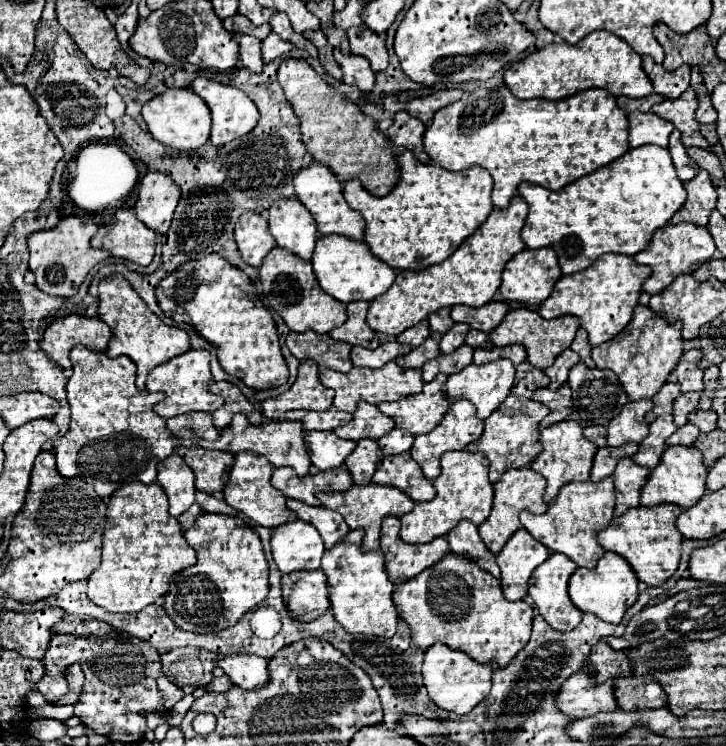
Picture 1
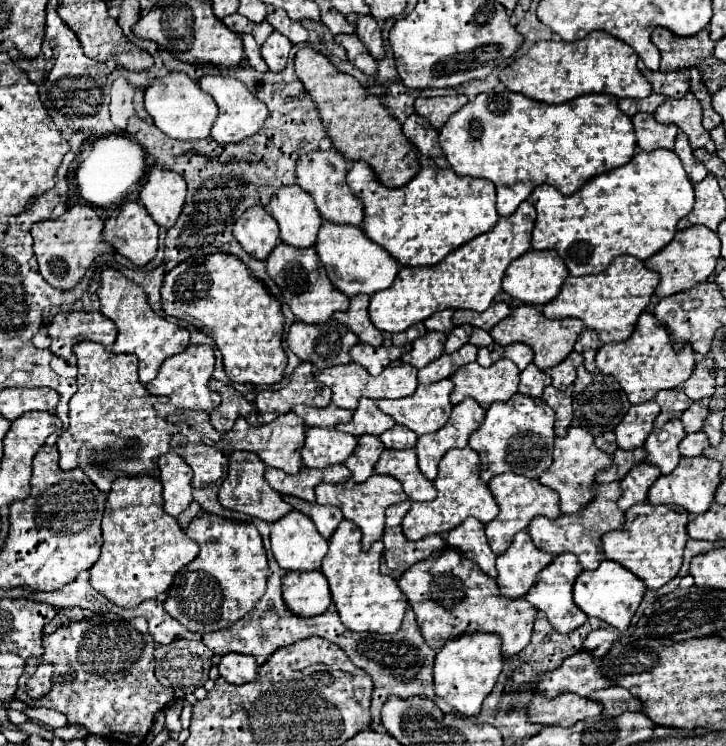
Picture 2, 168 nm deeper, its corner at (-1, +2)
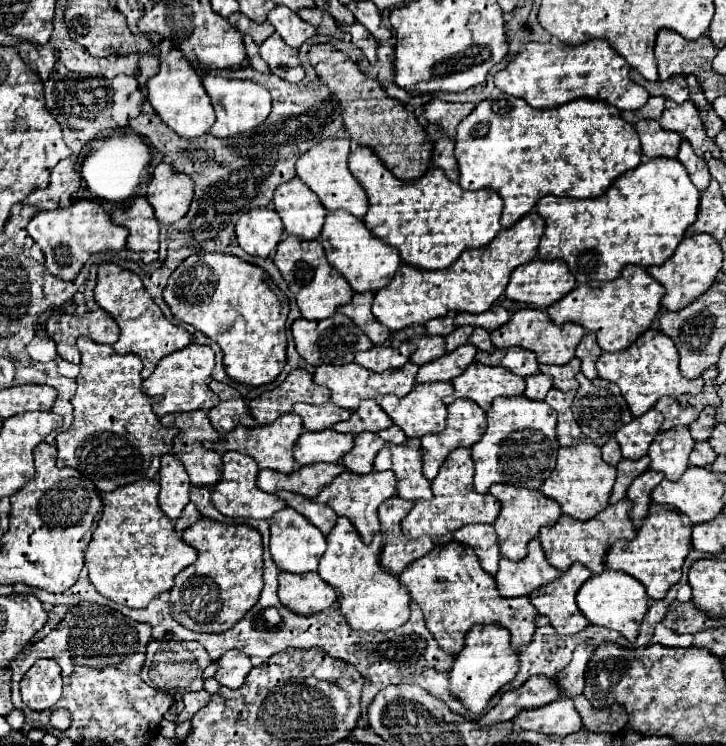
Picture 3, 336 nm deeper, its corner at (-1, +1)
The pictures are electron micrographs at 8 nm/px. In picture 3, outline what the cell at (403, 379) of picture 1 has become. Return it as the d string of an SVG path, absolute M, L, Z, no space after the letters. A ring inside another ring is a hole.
M413 362L403 364L397 370L387 370L381 374L373 374L371 370L365 370L359 364L347 364L347 366L319 366L313 374L313 380L317 386L327 386L331 390L331 402L345 408L345 410L355 410L357 404L363 398L381 398L385 394L395 394L395 396L405 396L415 388L415 376L417 376L419 366Z

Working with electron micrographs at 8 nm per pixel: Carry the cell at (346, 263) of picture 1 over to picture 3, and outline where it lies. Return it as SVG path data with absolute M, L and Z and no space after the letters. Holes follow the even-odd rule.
M331 212L325 216L325 226L321 232L321 244L325 248L325 256L329 264L341 272L341 276L351 284L353 292L377 292L385 288L397 268L401 266L401 258L397 248L377 240L363 224L363 220L353 220L349 212Z

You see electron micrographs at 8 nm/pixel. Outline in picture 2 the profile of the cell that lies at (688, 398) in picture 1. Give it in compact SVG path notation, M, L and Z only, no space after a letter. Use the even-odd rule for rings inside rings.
M701 399L691 403L691 407L681 415L681 421L685 425L687 433L695 433L703 429L703 421L709 415L709 399Z

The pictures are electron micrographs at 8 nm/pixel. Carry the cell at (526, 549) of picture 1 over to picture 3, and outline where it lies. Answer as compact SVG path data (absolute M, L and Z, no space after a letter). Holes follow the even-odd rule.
M537 538L529 542L529 554L523 560L511 562L507 558L499 560L499 572L495 574L497 588L501 596L515 598L515 596L527 596L535 588L555 580L561 572L553 568Z

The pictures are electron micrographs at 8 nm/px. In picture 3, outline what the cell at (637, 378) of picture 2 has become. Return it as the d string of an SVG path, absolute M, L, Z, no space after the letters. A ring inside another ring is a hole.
M649 328L643 332L629 348L619 352L603 352L597 360L597 372L601 378L615 382L621 388L621 394L625 396L631 414L641 416L649 408L655 406L655 402L661 396L673 396L679 398L681 394L697 394L703 388L703 378L687 380L679 372L679 354L673 344L673 340L661 332Z

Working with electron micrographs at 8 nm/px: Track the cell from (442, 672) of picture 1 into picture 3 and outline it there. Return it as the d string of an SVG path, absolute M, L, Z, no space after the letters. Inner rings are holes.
M473 626L465 636L465 648L455 656L449 672L451 694L475 716L481 716L491 696L517 674L517 652L509 644L509 630L501 626Z

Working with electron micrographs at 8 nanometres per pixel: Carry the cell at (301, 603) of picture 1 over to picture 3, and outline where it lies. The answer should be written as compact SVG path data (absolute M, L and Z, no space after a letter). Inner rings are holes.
M317 572L279 574L279 600L295 614L317 614L329 608L337 600L335 596L335 590Z

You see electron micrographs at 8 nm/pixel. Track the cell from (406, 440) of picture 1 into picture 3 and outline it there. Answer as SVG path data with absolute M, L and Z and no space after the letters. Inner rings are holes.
M393 424L391 428L387 428L387 430L381 430L379 436L381 436L385 442L391 442L391 444L403 444L403 442L407 442L405 432L403 432L399 426L395 426L395 424Z

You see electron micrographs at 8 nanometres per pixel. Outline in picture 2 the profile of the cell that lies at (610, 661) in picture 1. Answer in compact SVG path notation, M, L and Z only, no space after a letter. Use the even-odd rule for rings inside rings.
M581 651L565 659L565 663L557 667L557 671L541 675L537 687L533 689L547 699L553 699L561 693L577 693L581 697L587 697L597 689L609 687L609 681L599 675L599 667L601 659L595 659L591 653Z

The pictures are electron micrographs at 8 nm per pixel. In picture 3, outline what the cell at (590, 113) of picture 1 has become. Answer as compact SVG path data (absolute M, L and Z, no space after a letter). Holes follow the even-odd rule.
M507 94L507 102L501 102L501 100L493 100L493 98L487 98L483 102L479 102L475 106L475 110L465 118L461 120L461 124L457 126L457 136L455 136L455 158L457 158L457 164L459 164L459 184L461 188L465 190L479 190L479 188L485 188L485 186L491 186L495 188L501 198L503 198L503 214L501 214L501 226L503 228L509 228L513 226L519 218L523 218L527 212L533 210L533 206L537 204L539 198L543 198L545 194L553 194L553 196L567 196L567 198L595 198L595 196L601 196L611 184L613 180L631 170L631 168L637 168L641 164L641 142L639 142L639 134L637 130L621 120L621 112L611 106L609 102L603 102L603 100L589 100L589 98L579 98L579 100L571 100L563 106L557 106L557 108L551 108L551 110L535 110L531 108L525 100L521 98L513 98Z

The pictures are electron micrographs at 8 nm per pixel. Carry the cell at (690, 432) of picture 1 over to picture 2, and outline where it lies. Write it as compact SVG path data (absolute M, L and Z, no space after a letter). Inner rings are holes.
M699 431L699 433L689 433L683 441L681 441L681 445L679 445L679 451L681 451L681 455L685 455L685 457L699 457L699 455L703 455L703 451L709 447L709 439L707 439L707 435L703 433L703 431Z

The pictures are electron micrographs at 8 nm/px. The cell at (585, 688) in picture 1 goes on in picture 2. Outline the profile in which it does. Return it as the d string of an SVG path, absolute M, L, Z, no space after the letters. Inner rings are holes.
M563 693L557 695L555 699L545 699L541 695L535 695L527 705L531 723L559 725L559 727L573 727L577 721L583 721L587 717L597 717L601 711L603 711L601 703L589 701L573 693Z

